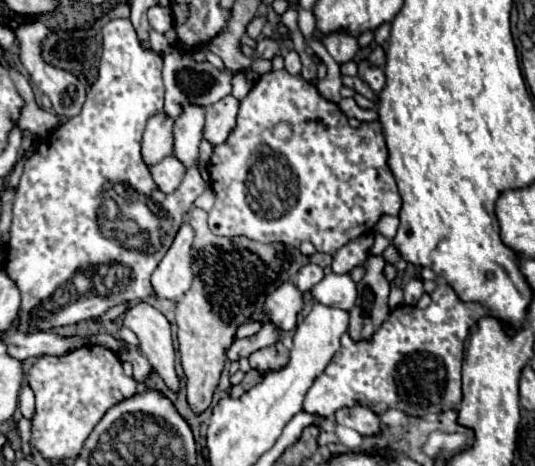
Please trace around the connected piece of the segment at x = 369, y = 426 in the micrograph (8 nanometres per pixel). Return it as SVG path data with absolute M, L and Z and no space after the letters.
M351 406L351 408L337 410L335 418L337 418L337 424L353 428L363 436L379 432L379 416L363 406Z

